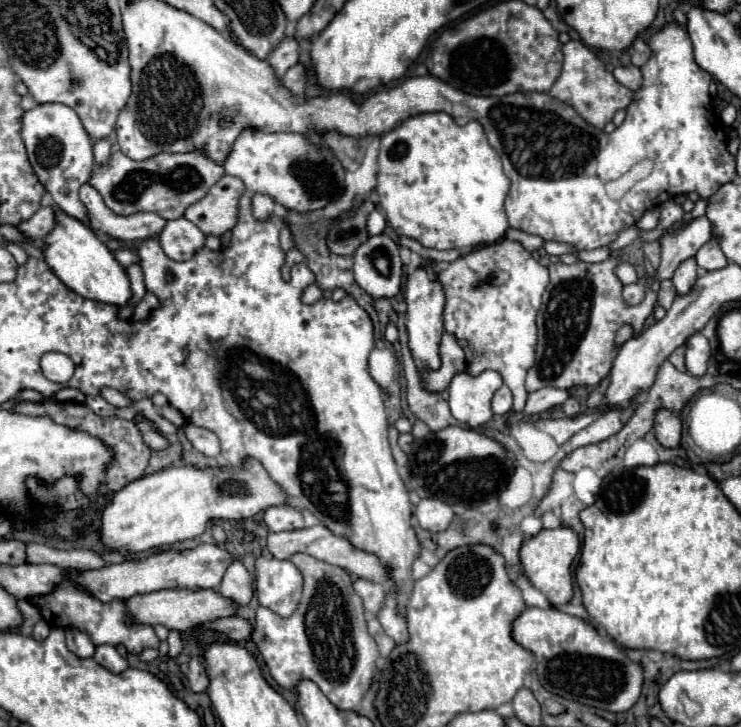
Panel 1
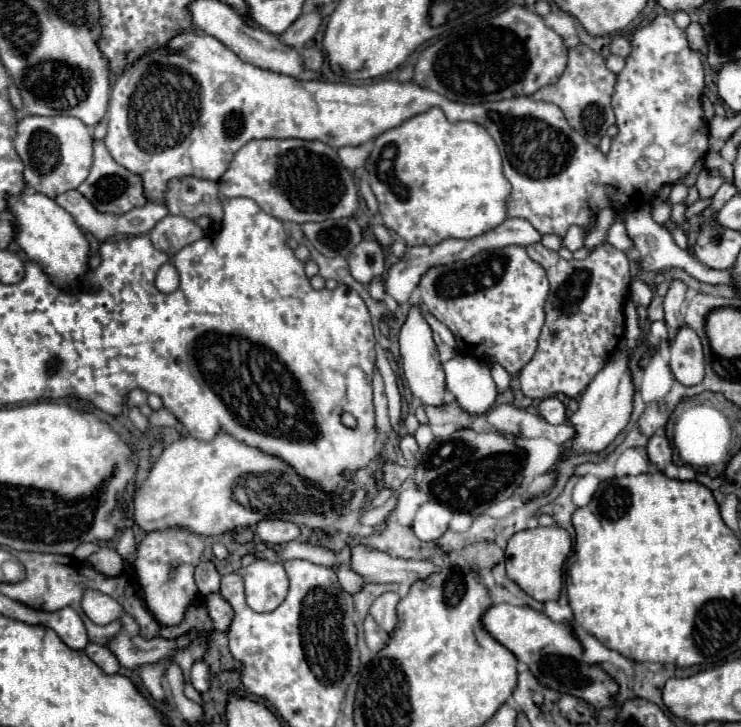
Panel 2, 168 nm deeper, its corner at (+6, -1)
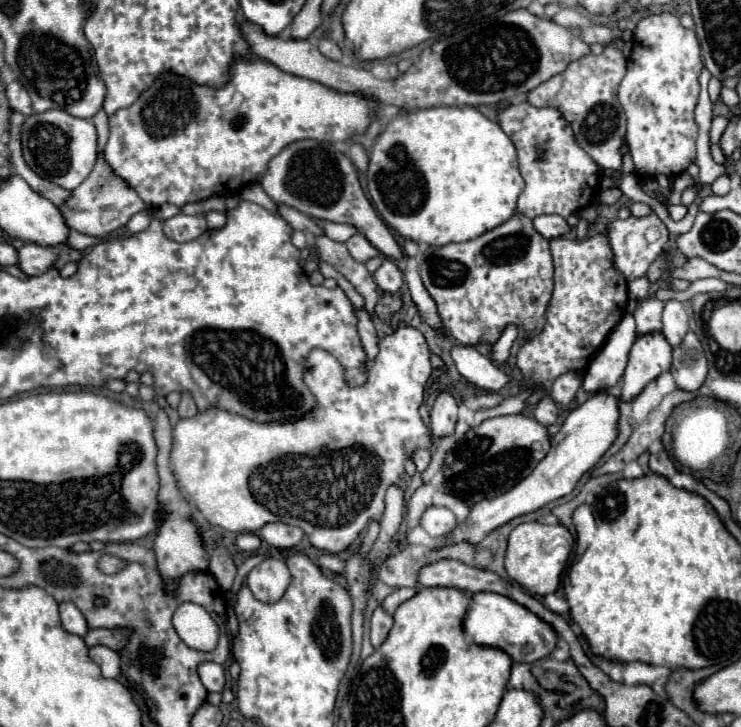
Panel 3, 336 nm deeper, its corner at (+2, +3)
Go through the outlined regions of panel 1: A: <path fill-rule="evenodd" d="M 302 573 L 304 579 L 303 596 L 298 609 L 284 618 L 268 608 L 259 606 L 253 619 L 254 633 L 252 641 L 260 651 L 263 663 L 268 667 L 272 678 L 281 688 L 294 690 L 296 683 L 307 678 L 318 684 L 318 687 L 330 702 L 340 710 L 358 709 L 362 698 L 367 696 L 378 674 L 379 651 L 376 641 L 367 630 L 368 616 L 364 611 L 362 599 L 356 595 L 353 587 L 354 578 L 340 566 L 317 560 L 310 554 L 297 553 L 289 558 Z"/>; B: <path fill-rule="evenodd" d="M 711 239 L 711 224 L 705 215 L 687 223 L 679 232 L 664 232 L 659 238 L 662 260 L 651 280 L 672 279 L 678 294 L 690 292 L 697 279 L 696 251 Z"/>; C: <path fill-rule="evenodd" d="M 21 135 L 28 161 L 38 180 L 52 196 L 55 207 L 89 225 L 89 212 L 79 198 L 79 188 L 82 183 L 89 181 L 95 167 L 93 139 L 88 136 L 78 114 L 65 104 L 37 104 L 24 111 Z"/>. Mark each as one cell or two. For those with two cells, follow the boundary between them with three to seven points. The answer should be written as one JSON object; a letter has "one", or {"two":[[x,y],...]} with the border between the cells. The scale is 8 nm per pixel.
{"A":"one","B":{"two":[[694,257],[691,256],[684,259],[673,271],[672,278]]},"C":"one"}

